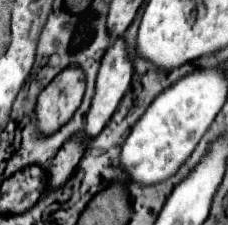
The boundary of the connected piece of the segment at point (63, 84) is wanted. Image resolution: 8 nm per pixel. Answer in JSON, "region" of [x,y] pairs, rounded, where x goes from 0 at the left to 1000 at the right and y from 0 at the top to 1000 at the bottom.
{"region":[[[303,293],[259,320],[162,444],[162,569],[180,596],[259,578],[346,480],[373,418],[373,329],[355,293]]]}

